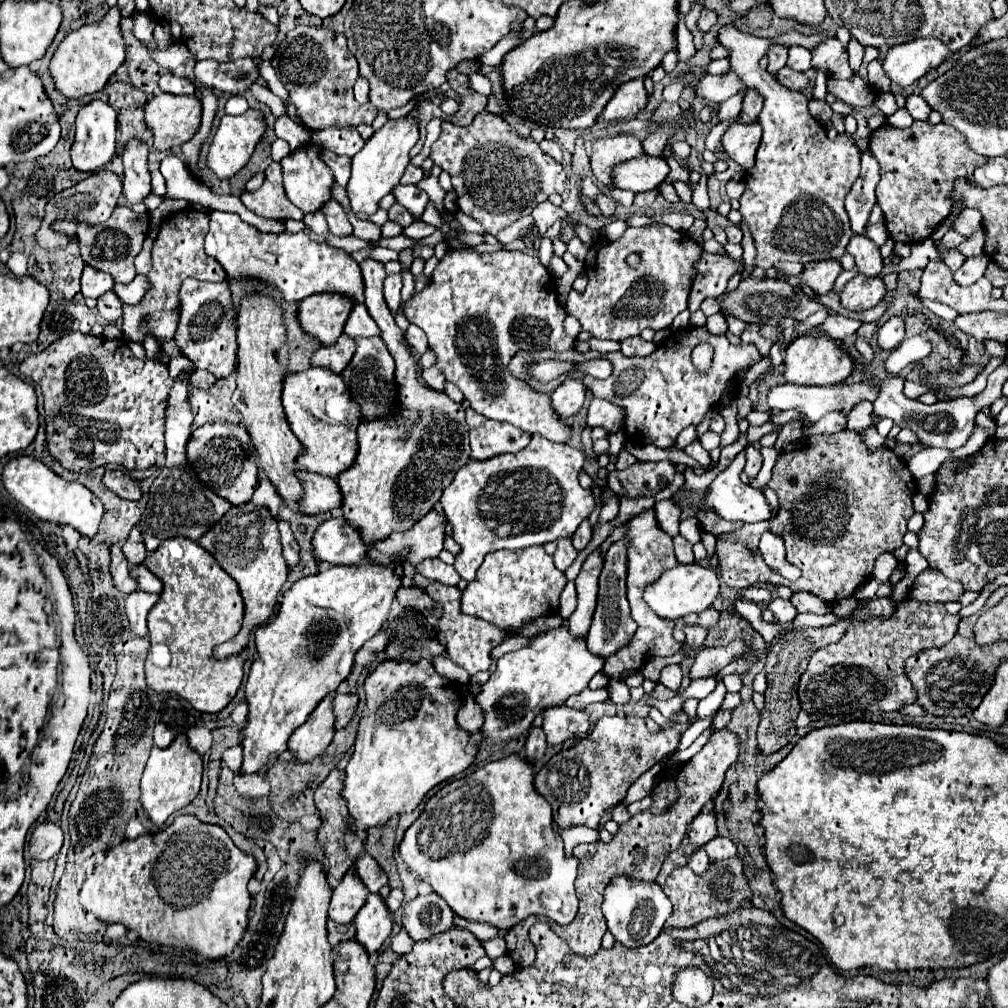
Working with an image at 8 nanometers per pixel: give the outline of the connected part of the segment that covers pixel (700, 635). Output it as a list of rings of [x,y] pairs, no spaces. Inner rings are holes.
[[[683,626],[683,632],[687,634],[685,644],[691,646],[691,652],[697,652],[699,646],[703,646],[703,642],[705,642],[707,632],[703,628],[685,628],[685,626]]]

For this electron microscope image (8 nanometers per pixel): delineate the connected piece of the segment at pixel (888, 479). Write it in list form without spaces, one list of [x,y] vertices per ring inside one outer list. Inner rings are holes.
[[[841,430],[831,436],[813,436],[811,444],[803,450],[785,452],[777,458],[769,488],[773,488],[779,496],[779,516],[769,521],[746,523],[729,534],[717,536],[721,580],[737,590],[749,588],[757,582],[783,584],[789,586],[793,592],[809,592],[825,602],[839,602],[843,598],[853,596],[853,592],[869,580],[879,554],[895,550],[903,544],[903,536],[907,532],[907,518],[915,514],[913,494],[917,492],[917,486],[913,482],[915,480],[907,464],[893,450],[879,448],[871,452],[859,438],[859,434],[853,430]],[[791,480],[795,480],[797,486],[791,486]],[[767,530],[779,534],[785,540],[787,560],[799,566],[803,572],[797,582],[789,582],[781,578],[775,570],[767,568],[757,550],[761,535]]]

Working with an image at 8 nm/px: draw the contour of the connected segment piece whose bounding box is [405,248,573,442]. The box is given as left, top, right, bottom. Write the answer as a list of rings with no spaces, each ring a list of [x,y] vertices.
[[[449,250],[447,256],[437,264],[429,288],[415,294],[405,306],[405,316],[409,322],[425,330],[429,338],[429,348],[435,352],[435,366],[453,382],[463,396],[471,402],[471,408],[493,420],[509,422],[529,434],[541,434],[551,442],[567,442],[571,436],[569,426],[559,422],[551,410],[551,398],[547,394],[535,394],[523,380],[513,378],[507,372],[509,360],[517,350],[571,350],[573,338],[563,330],[563,320],[567,312],[557,302],[555,278],[547,268],[543,268],[537,256],[519,250],[497,250],[491,254],[479,254],[473,250]]]

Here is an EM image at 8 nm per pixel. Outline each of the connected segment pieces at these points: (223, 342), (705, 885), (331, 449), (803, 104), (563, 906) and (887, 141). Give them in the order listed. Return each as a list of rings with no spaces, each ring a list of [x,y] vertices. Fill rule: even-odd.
[[[193,278],[183,280],[179,290],[181,316],[175,332],[175,342],[183,356],[187,356],[197,368],[209,370],[215,378],[225,378],[233,372],[237,362],[237,342],[235,342],[235,310],[233,298],[227,282],[211,284]]]
[[[741,856],[711,862],[703,876],[697,876],[689,866],[679,866],[667,878],[663,892],[673,902],[673,914],[665,922],[665,928],[689,928],[703,920],[729,914],[733,910],[739,910],[743,906],[743,902],[749,902],[753,896],[753,892],[747,884],[747,878],[743,874]]]
[[[309,368],[305,372],[287,374],[283,380],[285,416],[293,434],[303,444],[301,452],[297,454],[297,466],[301,470],[317,472],[331,478],[335,478],[339,472],[347,470],[353,464],[353,458],[357,454],[357,426],[361,422],[359,408],[353,402],[351,410],[347,410],[347,416],[343,416],[343,420],[333,420],[331,416],[327,416],[327,400],[337,394],[347,394],[347,388],[339,374],[325,368]],[[315,414],[323,414],[327,416],[327,420],[317,418]]]
[[[723,26],[717,42],[731,52],[727,58],[731,72],[737,72],[745,88],[759,92],[765,100],[759,114],[763,128],[761,146],[755,166],[745,176],[747,190],[739,198],[739,212],[751,230],[757,250],[755,264],[769,270],[779,260],[799,264],[839,260],[853,238],[843,200],[859,176],[859,150],[843,134],[831,142],[821,122],[815,122],[809,114],[809,98],[803,92],[781,86],[767,70],[759,68],[759,58],[765,56],[771,44],[769,38],[749,36],[733,26]]]
[[[519,756],[489,762],[471,776],[443,786],[427,800],[421,816],[405,832],[399,854],[403,862],[465,920],[487,922],[499,930],[511,930],[531,914],[543,914],[557,924],[569,924],[577,914],[573,882],[577,878],[579,860],[573,854],[565,854],[561,836],[551,828],[551,806],[543,796],[537,796],[531,764]]]
[[[913,122],[903,130],[883,124],[871,132],[869,152],[881,164],[877,204],[883,210],[889,236],[911,244],[925,240],[949,216],[949,192],[953,180],[957,176],[971,176],[977,166],[987,162],[987,158],[975,154],[967,146],[961,132],[943,122],[937,126],[931,126],[929,122]]]

